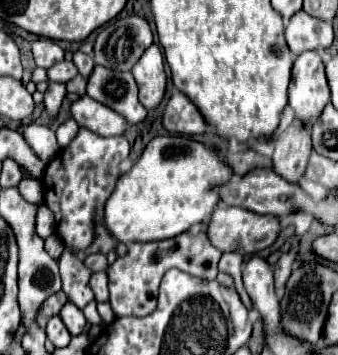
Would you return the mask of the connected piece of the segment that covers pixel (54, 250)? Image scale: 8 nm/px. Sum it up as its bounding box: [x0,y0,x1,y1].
[45,233,65,261]

